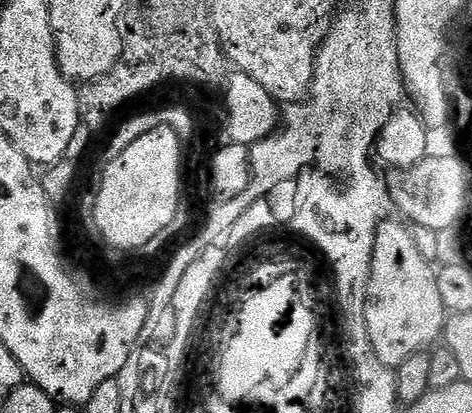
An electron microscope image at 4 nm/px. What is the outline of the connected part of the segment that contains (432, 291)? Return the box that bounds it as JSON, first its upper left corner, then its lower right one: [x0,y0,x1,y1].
[365,218,449,370]

